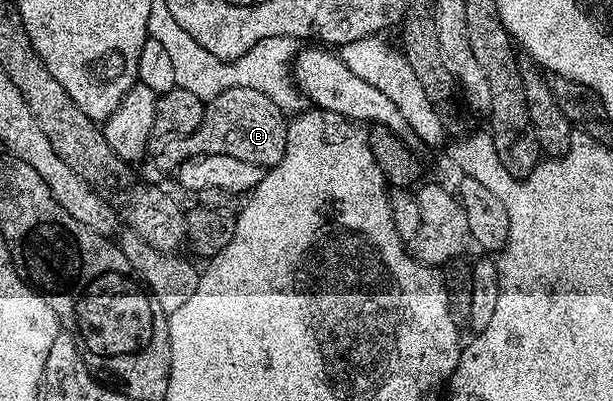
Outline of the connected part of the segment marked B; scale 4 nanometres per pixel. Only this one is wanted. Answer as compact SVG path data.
M232 87L206 103L199 130L187 137L166 141L155 162L161 170L174 171L191 155L227 153L233 158L270 168L277 165L286 152L287 128L288 119L284 109L275 105L267 94L253 87Z

